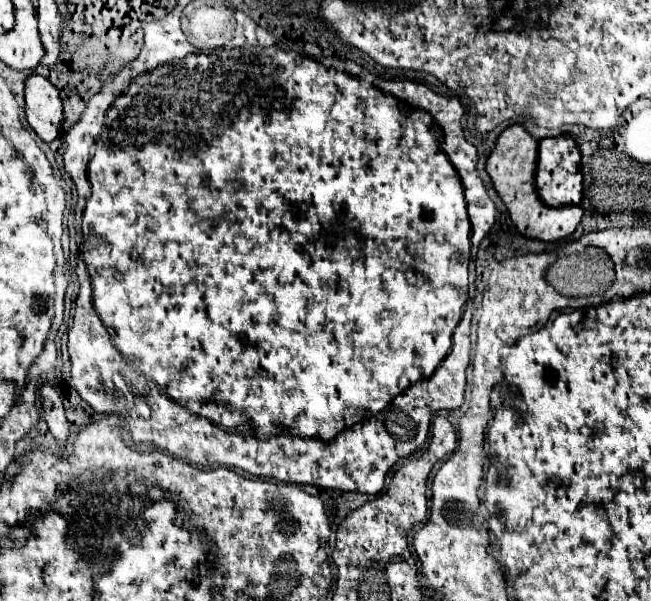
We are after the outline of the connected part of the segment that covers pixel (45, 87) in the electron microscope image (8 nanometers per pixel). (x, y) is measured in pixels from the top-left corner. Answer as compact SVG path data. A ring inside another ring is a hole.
M31 75L25 83L25 117L41 141L51 143L63 127L63 101L43 75Z

